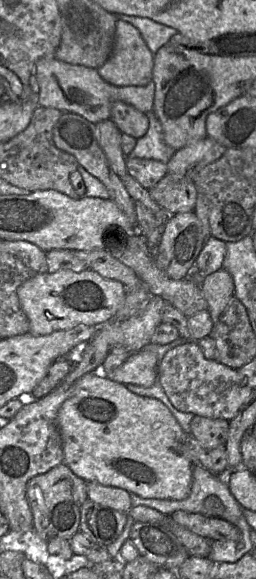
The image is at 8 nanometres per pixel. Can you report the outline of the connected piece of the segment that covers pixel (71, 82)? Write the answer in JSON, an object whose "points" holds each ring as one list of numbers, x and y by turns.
{"points":[[45,57,36,62,34,75,39,83,38,106,76,113,94,124,110,119,111,105,115,101,130,104,145,114,153,111,155,98,153,81,144,86,115,86,106,82,94,68]]}

